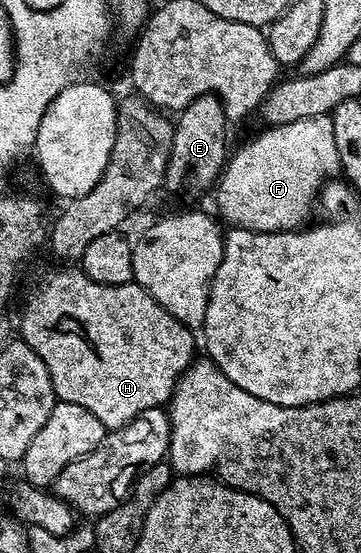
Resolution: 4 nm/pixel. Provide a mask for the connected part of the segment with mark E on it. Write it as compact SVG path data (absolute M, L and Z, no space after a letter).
M207 93L179 110L177 117L180 118L175 118L174 121L173 143L170 147L169 162L166 163L163 188L177 193L180 197L188 197L191 193L204 193L207 189L209 192L219 181L230 156L230 122L224 114L224 105L219 97Z

